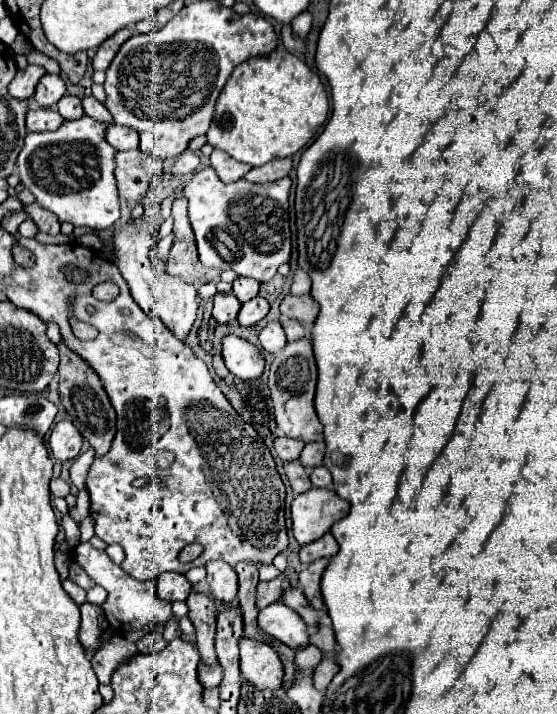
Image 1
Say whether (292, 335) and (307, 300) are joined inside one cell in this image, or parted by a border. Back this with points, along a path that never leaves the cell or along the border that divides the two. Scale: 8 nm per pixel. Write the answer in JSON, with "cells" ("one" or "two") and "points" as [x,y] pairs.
{"cells":"two","points":[[282,317],[296,319],[304,325]]}

